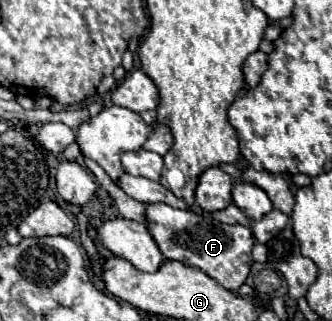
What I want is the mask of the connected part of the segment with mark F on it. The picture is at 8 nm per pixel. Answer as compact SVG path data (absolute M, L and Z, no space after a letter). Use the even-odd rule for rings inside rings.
M163 202L145 206L145 226L167 260L177 260L185 266L199 268L215 282L219 282L225 290L239 294L239 288L245 284L249 268L253 264L251 248L255 244L255 238L247 226L229 226L211 218L209 214L173 208Z

